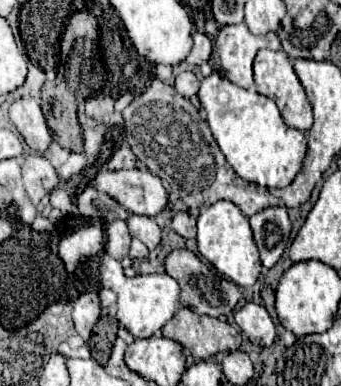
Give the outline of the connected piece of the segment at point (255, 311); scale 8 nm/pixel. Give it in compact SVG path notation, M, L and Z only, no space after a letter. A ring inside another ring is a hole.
M245 303L237 313L235 313L235 323L241 327L241 333L249 337L251 343L261 345L261 347L271 347L277 335L275 323L271 315L267 313L265 305L257 303Z

